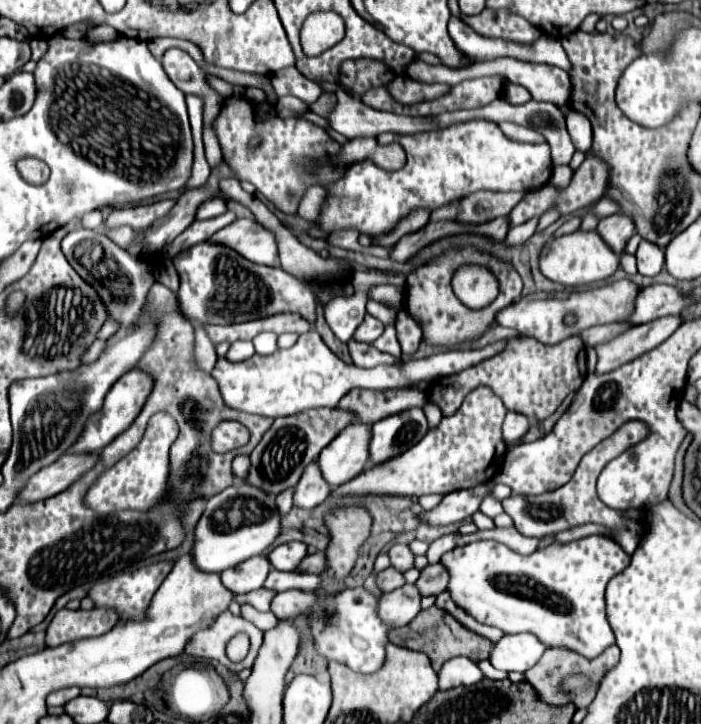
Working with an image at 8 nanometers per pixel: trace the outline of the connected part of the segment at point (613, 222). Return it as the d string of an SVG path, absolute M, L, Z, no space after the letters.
M616 214L616 216L608 216L604 220L600 220L598 224L598 234L602 236L602 240L616 252L622 254L628 240L634 234L634 222L630 216L626 214Z

